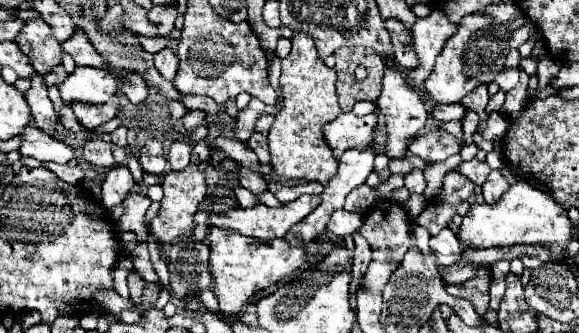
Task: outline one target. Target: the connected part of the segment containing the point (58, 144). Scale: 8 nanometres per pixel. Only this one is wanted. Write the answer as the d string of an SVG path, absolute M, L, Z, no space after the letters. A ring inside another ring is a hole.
M28 126L20 136L22 136L20 146L22 156L32 156L40 162L58 162L58 164L68 164L74 158L74 148L70 148L62 140L48 136L40 128Z

